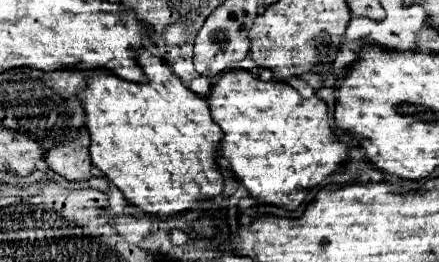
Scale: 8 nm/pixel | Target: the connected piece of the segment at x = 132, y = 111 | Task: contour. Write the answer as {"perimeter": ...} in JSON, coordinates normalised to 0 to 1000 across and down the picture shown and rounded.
{"perimeter":[[[314,187],[310,202],[314,218],[314,240],[323,256],[323,271],[333,279],[333,294],[342,302],[337,317],[319,324],[319,317],[292,317],[292,309],[278,309],[273,294],[260,294],[255,279],[246,271],[219,271],[210,302],[200,302],[200,332],[191,340],[191,355],[182,355],[182,385],[187,401],[196,401],[196,485],[205,500],[205,599],[210,599],[210,622],[282,737],[287,767],[296,767],[301,782],[319,790],[328,813],[337,821],[351,821],[360,836],[383,836],[383,828],[396,828],[396,821],[410,821],[410,813],[424,813],[424,805],[442,805],[442,798],[456,798],[456,767],[469,767],[469,760],[487,760],[492,744],[506,737],[510,721],[510,676],[506,660],[497,653],[492,637],[492,592],[497,592],[497,553],[510,523],[510,500],[483,462],[478,447],[478,408],[469,393],[469,378],[451,370],[446,355],[437,355],[396,279],[392,279],[392,256],[387,248],[374,248],[360,218],[351,218],[342,202],[342,187]]]}

